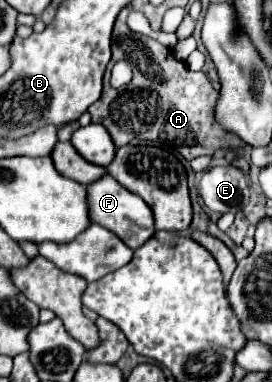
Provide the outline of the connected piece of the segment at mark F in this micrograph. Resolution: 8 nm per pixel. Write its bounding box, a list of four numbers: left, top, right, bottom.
[86,175,156,249]

